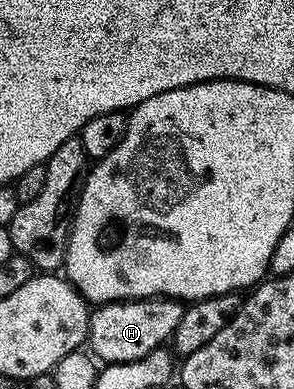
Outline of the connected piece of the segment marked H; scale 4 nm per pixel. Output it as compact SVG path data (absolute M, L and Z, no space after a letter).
M161 297L99 305L90 316L89 353L102 364L140 360L148 356L148 352L165 347L173 339L183 309L181 301L163 300Z

